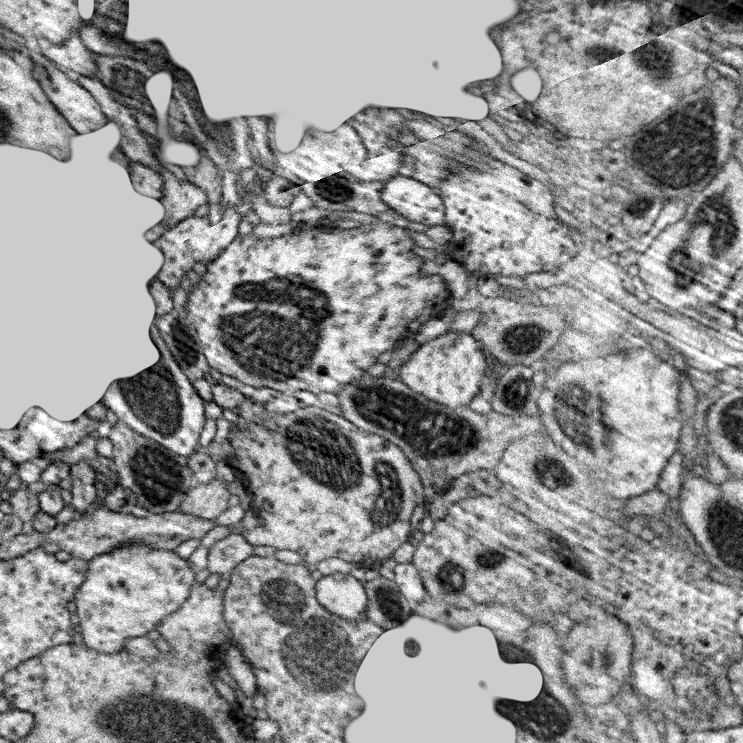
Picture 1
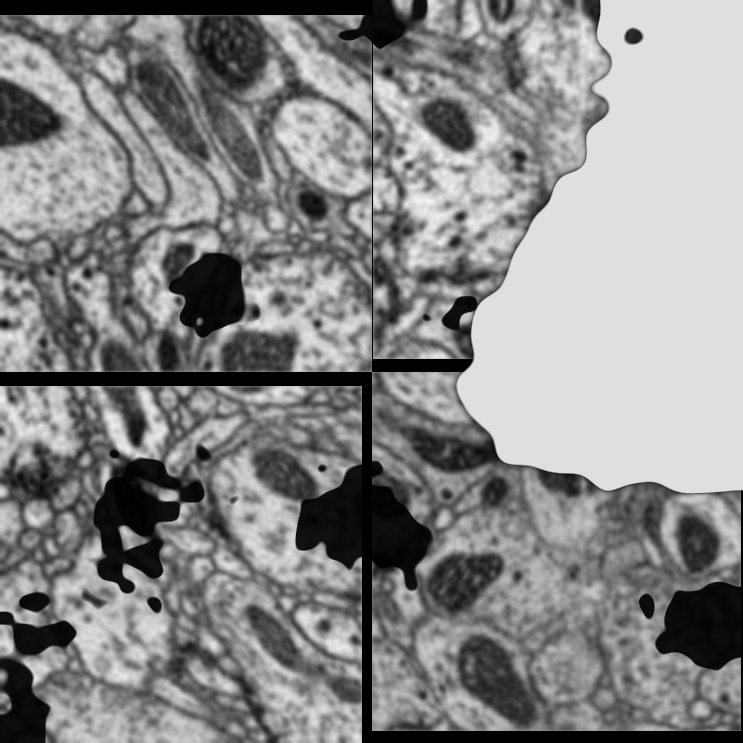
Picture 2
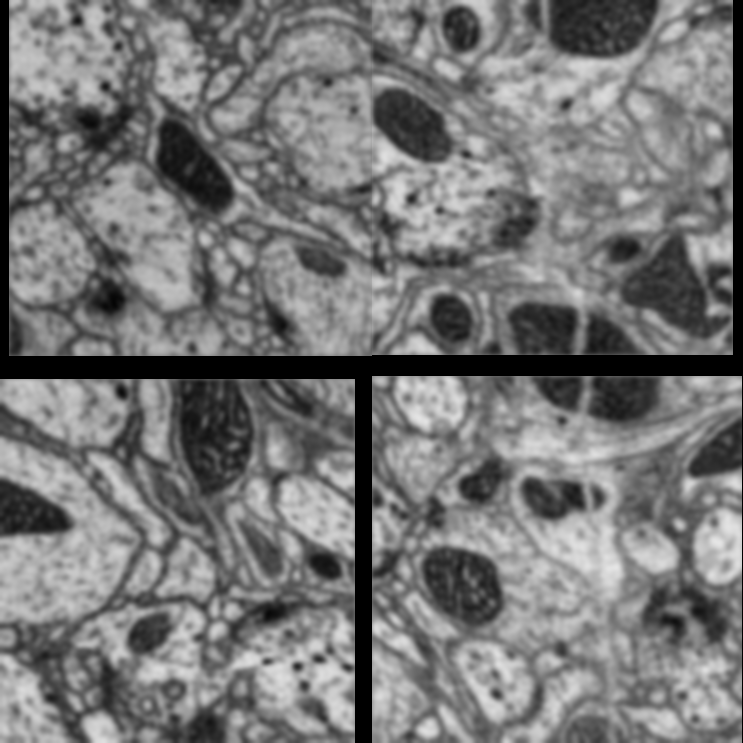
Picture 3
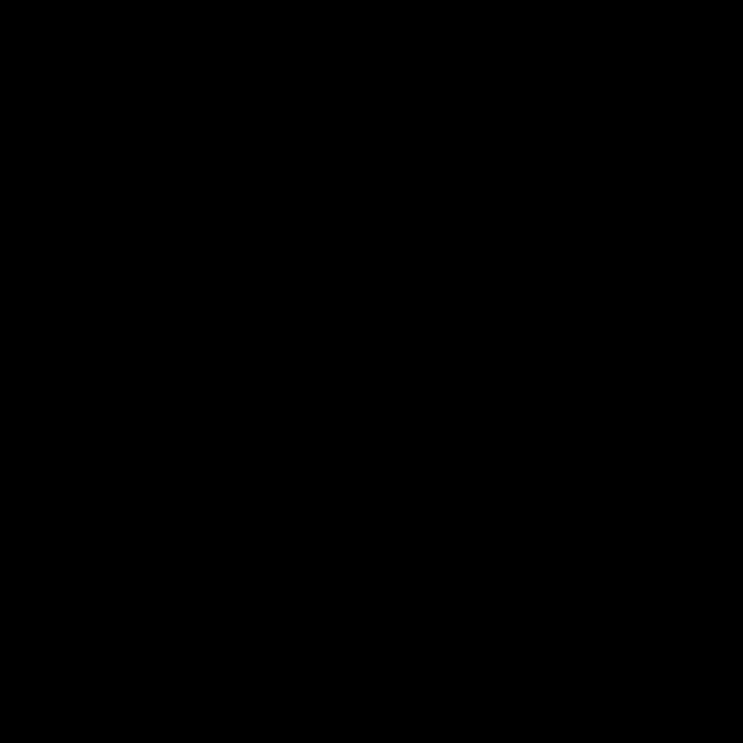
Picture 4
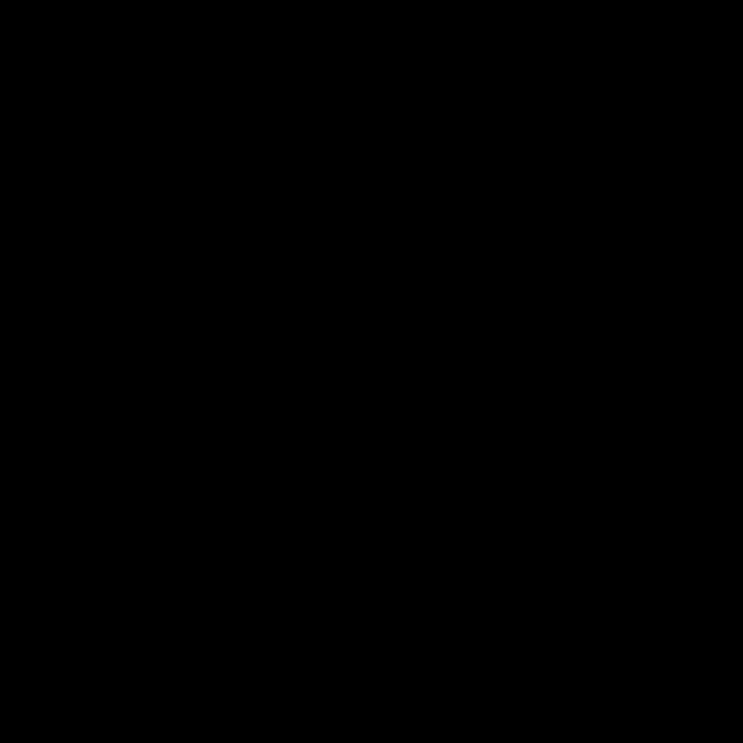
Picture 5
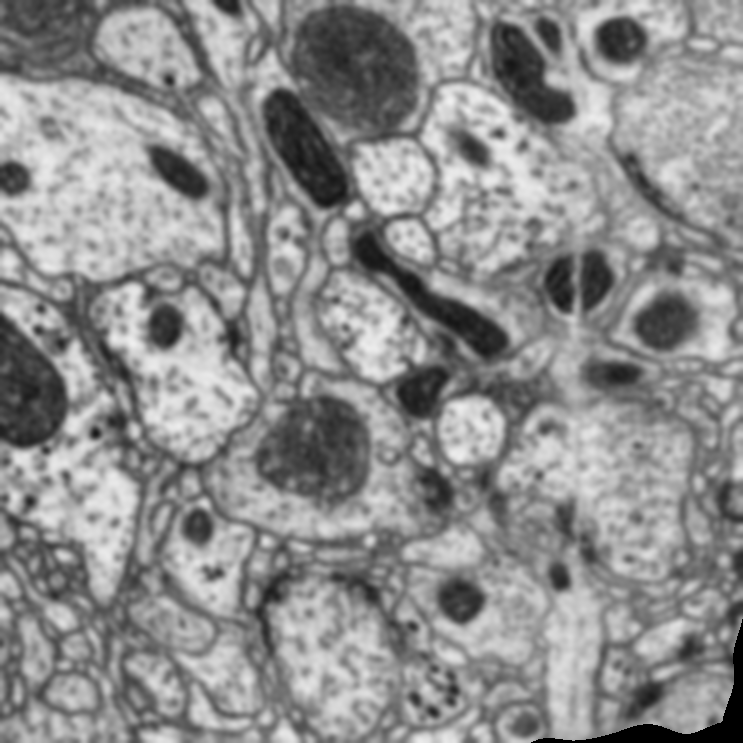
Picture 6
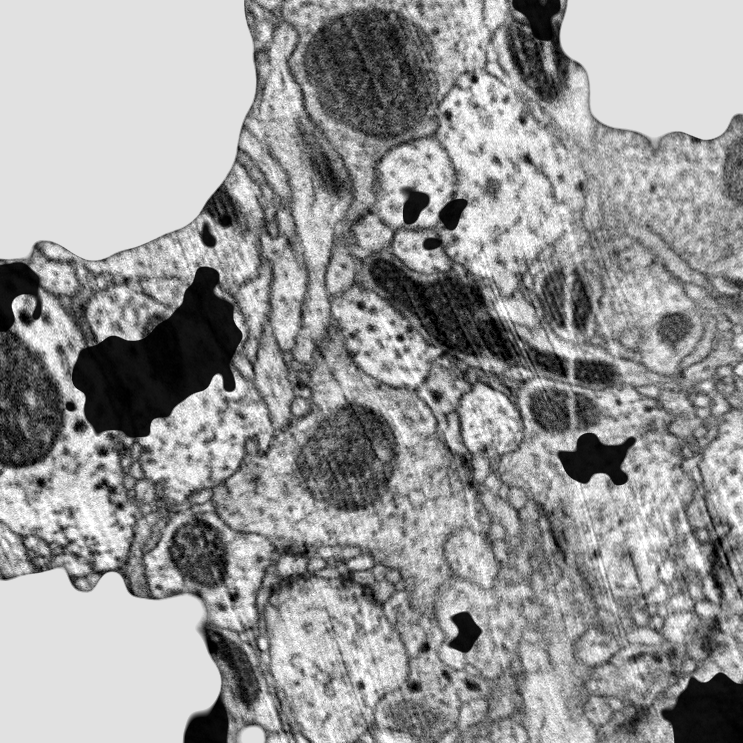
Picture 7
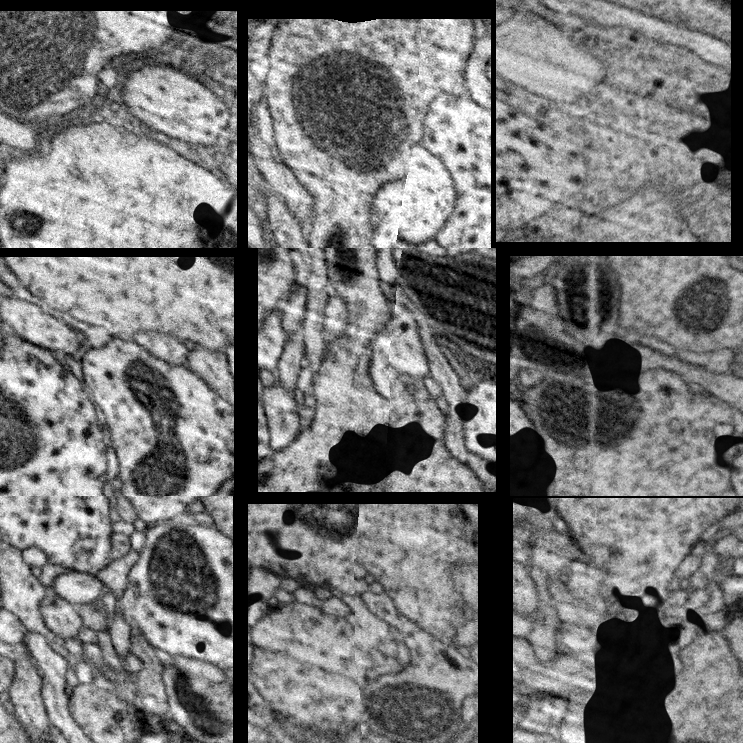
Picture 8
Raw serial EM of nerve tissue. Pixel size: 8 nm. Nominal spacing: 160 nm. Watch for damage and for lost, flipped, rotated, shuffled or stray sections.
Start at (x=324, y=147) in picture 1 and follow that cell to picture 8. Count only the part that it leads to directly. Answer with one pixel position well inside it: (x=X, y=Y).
(x=413, y=195)

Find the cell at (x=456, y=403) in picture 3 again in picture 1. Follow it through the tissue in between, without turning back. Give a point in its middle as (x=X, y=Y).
(x=449, y=367)

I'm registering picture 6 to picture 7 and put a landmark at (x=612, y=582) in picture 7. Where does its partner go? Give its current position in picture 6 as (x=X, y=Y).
(x=623, y=577)

